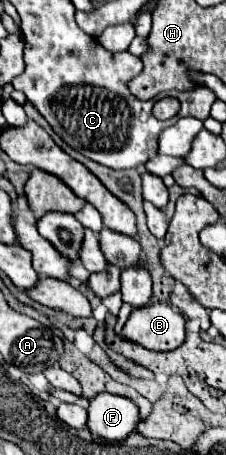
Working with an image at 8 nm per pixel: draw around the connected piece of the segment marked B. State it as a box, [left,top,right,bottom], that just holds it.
[122,301,184,351]

